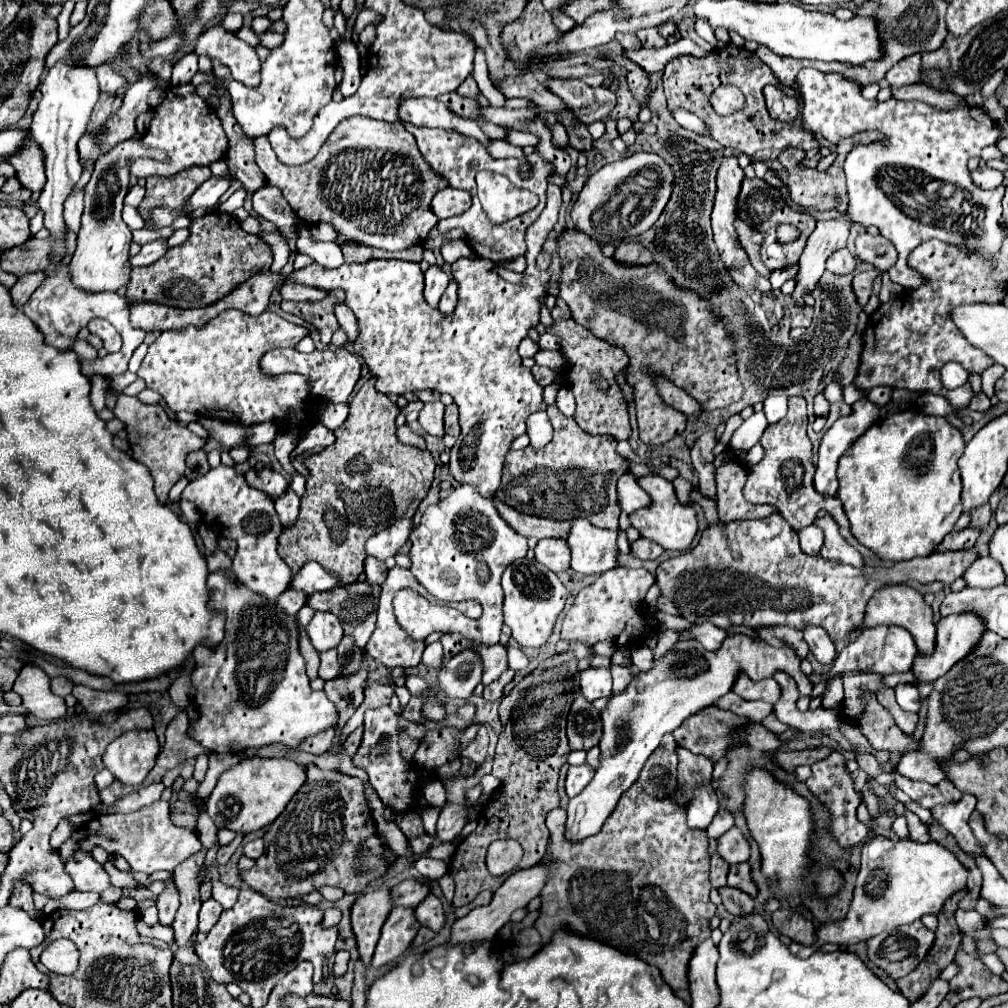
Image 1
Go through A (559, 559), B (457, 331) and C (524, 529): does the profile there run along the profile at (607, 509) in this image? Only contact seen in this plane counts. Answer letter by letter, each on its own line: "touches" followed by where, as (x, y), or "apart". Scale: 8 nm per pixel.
A: apart
B: touches (501, 474)
C: touches (530, 514)

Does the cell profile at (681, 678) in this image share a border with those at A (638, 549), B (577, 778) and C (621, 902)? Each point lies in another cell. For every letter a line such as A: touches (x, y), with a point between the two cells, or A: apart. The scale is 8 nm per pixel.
A: apart
B: touches (584, 786)
C: touches (601, 825)

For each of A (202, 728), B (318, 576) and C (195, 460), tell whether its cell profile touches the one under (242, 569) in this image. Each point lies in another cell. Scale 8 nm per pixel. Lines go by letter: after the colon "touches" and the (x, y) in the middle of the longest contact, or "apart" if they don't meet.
A: touches (256, 592)
B: touches (290, 580)
C: touches (200, 476)

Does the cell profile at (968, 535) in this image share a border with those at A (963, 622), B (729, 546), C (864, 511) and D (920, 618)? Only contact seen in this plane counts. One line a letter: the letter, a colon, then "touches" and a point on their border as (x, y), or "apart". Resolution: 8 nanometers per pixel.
A: apart
B: touches (953, 551)
C: touches (942, 540)
D: apart

